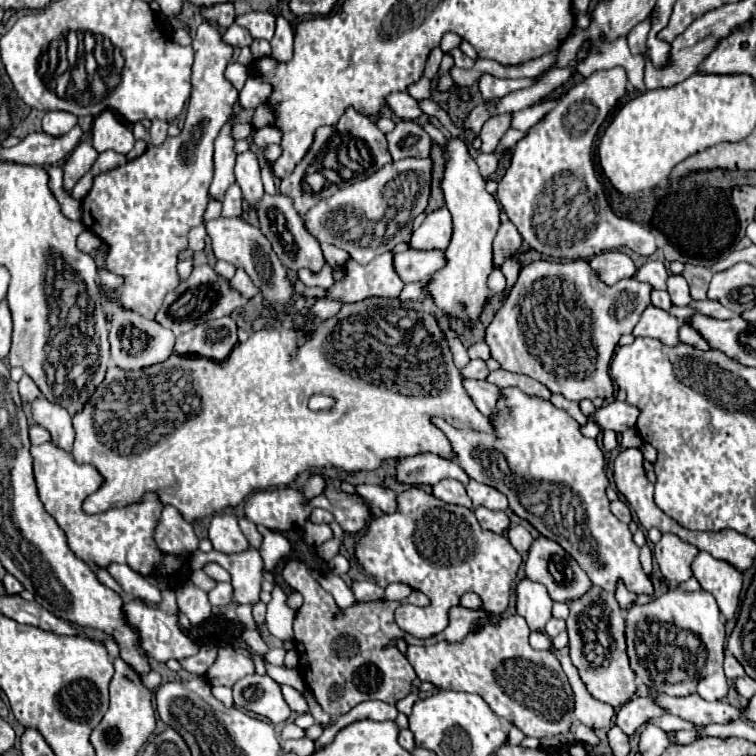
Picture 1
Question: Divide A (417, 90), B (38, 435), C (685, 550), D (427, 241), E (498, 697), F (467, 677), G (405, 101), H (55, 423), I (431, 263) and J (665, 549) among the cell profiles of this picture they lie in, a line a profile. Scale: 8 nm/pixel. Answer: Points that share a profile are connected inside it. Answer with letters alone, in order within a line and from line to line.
A
B
C J
D
E F
G
H
I

